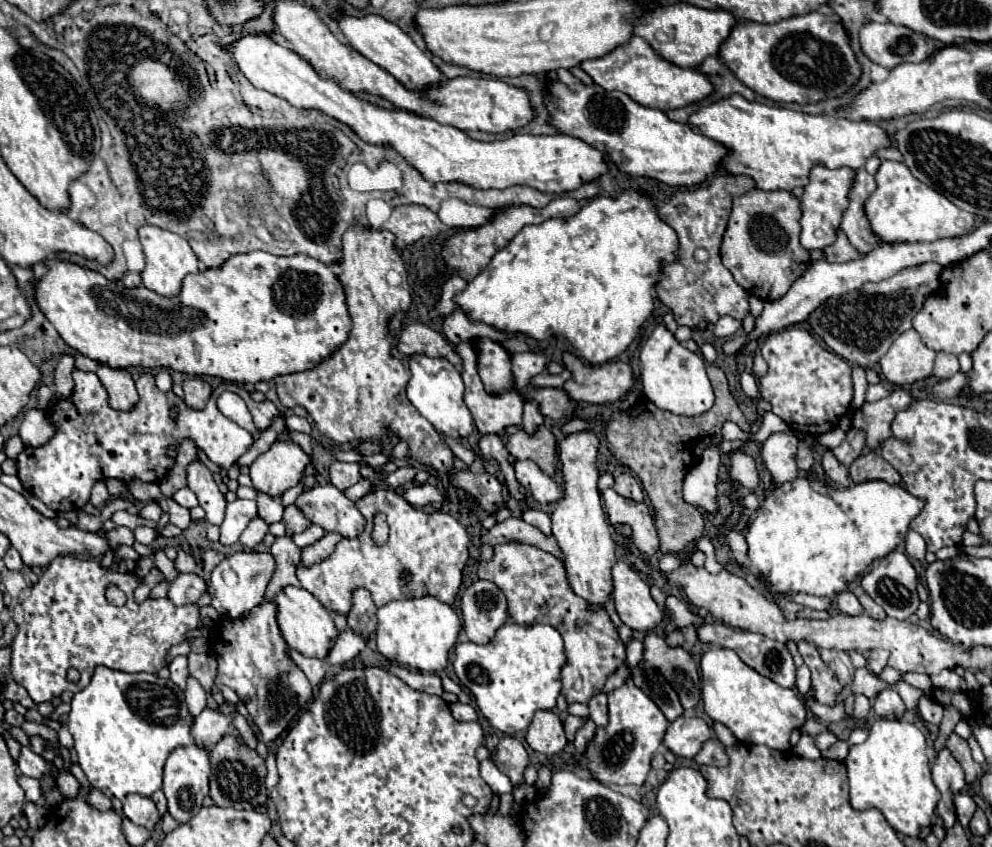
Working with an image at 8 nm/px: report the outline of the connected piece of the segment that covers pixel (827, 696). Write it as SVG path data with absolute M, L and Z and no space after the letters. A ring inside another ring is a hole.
M799 642L797 644L799 654L803 656L805 664L811 670L811 688L815 698L821 704L827 706L835 706L835 696L837 692L841 692L841 684L835 676L835 672L819 658L819 650L807 642Z

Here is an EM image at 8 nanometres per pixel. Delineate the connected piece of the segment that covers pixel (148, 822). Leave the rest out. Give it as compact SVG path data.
M137 794L127 796L123 802L123 812L131 822L145 826L147 830L153 830L155 824L161 822L161 816L157 812L155 802L145 796L137 796Z

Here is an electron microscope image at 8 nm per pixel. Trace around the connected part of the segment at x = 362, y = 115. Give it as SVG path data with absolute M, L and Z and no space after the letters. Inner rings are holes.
M245 36L231 46L231 52L239 70L253 86L285 98L297 108L321 110L327 116L351 126L365 142L395 146L395 150L401 152L401 156L409 160L429 182L465 182L473 188L507 188L513 184L525 184L541 192L563 194L577 190L585 182L597 180L609 170L609 158L605 152L569 134L515 134L507 140L479 142L469 138L463 130L439 124L433 118L405 110L379 108L333 82L321 80L309 62L269 36Z

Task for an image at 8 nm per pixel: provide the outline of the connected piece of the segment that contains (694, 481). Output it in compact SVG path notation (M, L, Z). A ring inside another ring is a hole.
M721 444L709 446L703 454L703 464L695 464L683 482L683 500L705 508L709 512L715 512L717 504L715 504L715 484L719 478L719 462L721 462Z

